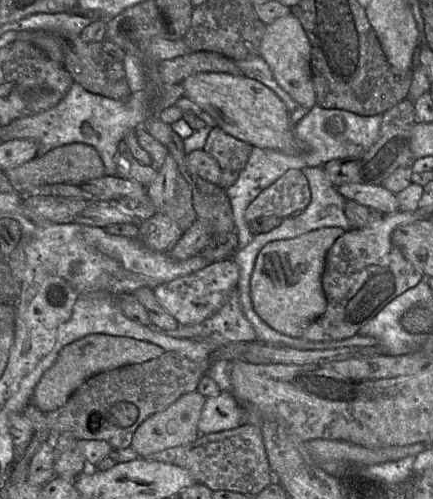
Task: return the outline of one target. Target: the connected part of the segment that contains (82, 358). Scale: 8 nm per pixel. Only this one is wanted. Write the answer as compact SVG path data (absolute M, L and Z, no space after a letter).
M90 334L66 346L58 353L53 365L38 381L30 403L48 413L63 406L75 389L94 374L131 364L141 364L163 355L165 351L154 344L128 337Z

